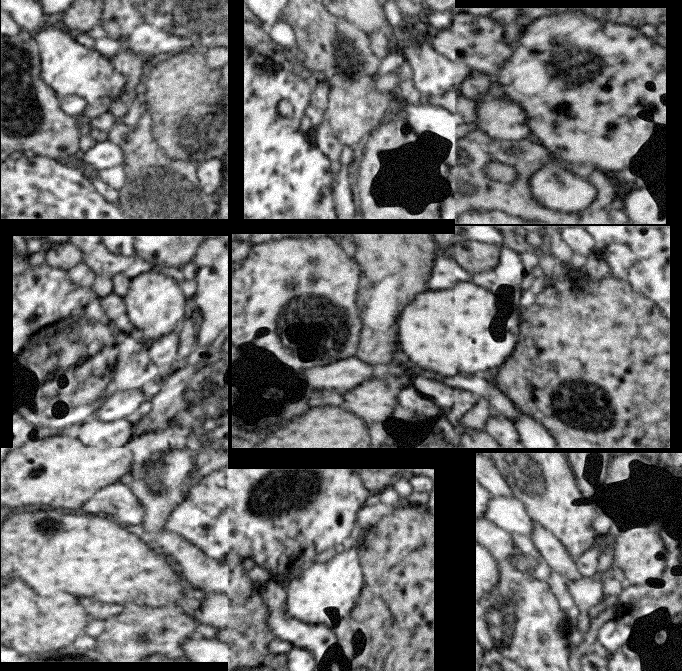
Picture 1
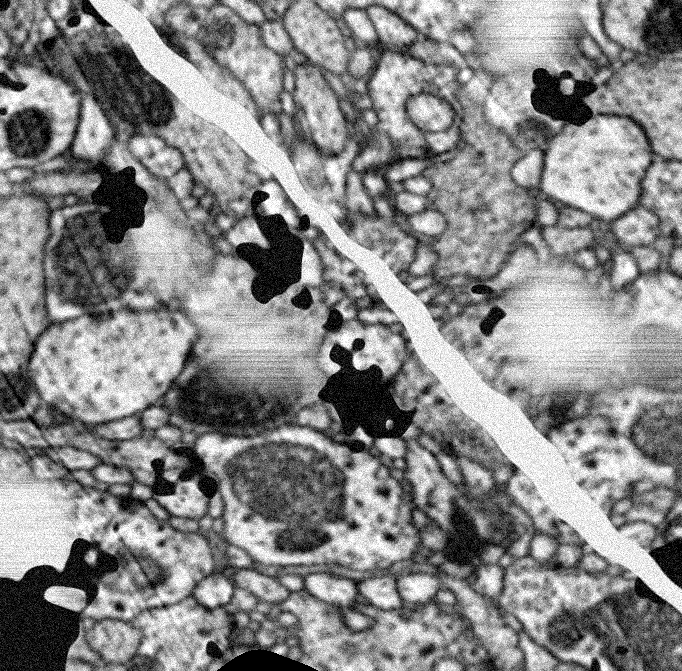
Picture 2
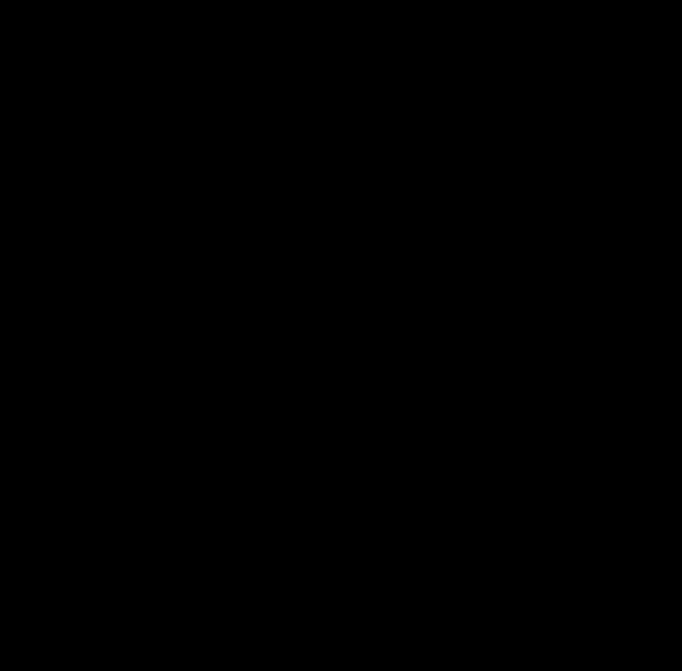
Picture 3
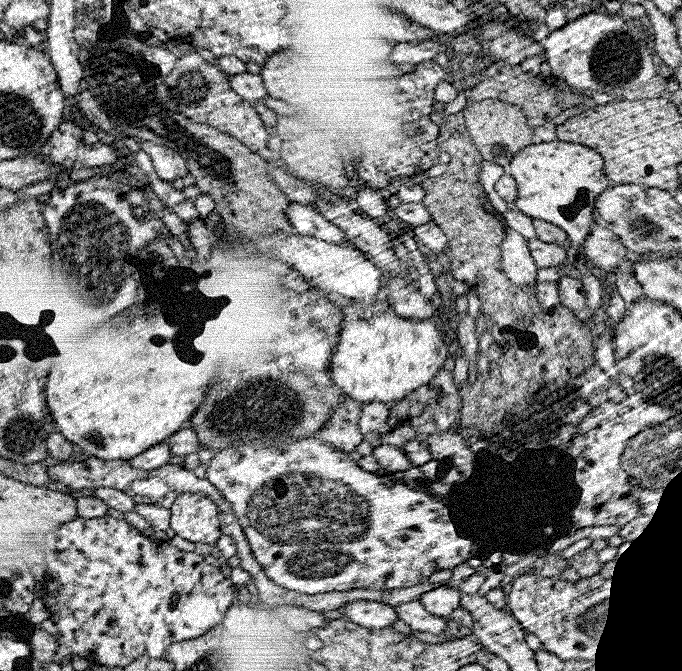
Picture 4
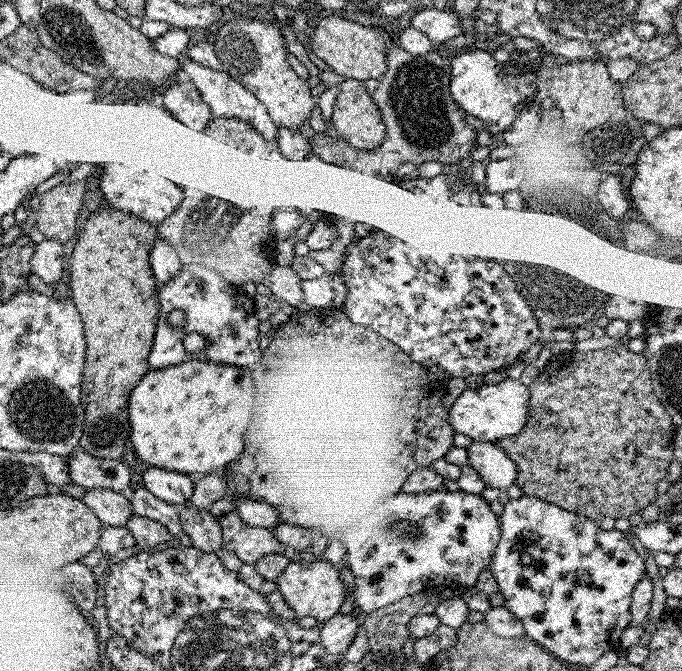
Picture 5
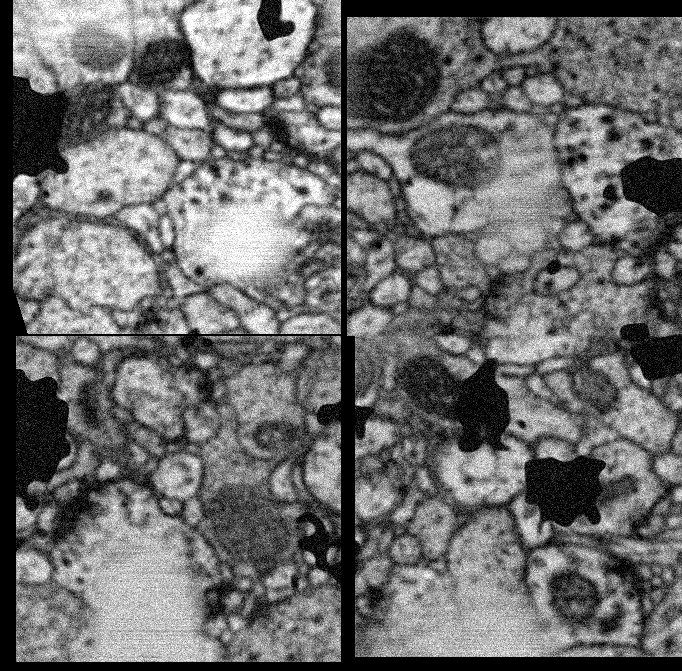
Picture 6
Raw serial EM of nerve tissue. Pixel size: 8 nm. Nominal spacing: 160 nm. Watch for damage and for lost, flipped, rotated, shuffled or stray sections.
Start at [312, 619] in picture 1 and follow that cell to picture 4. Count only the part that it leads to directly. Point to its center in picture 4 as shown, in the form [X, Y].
[375, 359]

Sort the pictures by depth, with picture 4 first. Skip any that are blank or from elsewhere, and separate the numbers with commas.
4, 2, 6, 5, 1

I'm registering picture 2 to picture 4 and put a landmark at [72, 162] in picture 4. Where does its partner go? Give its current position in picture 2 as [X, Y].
[74, 174]

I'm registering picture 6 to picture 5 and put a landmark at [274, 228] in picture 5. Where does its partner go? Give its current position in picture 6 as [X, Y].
[649, 503]

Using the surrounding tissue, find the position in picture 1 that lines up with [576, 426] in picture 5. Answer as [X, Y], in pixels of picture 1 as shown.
[387, 587]

